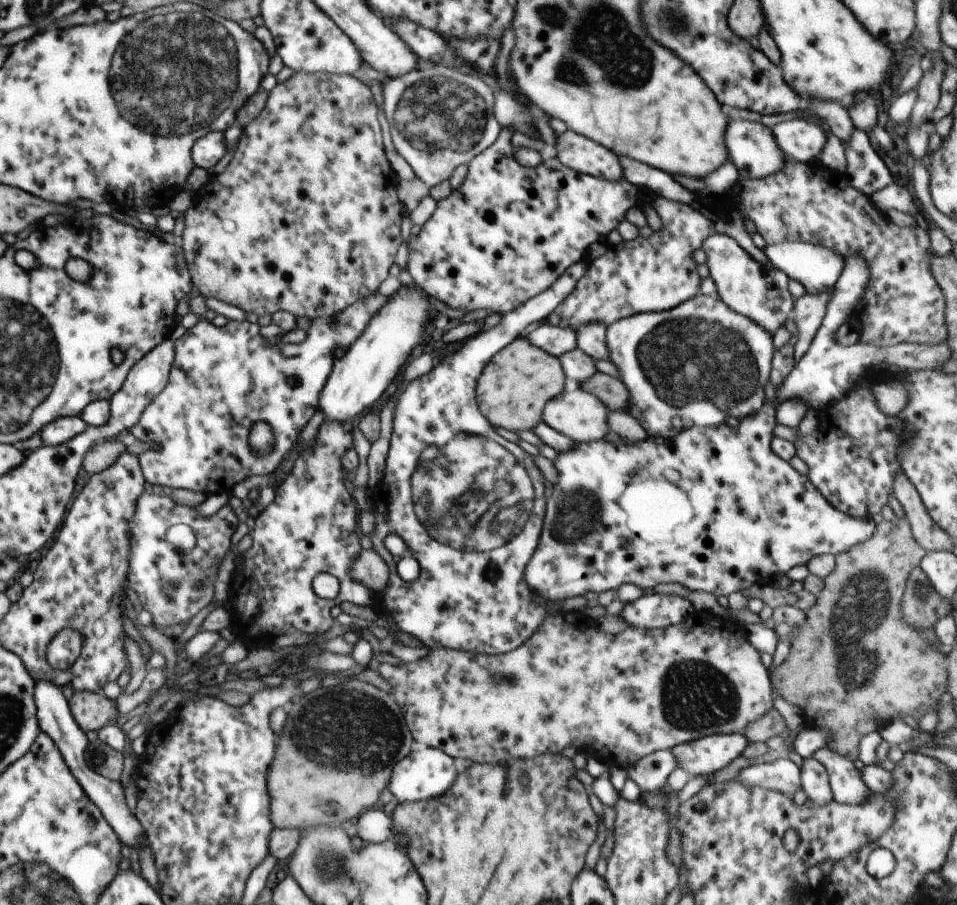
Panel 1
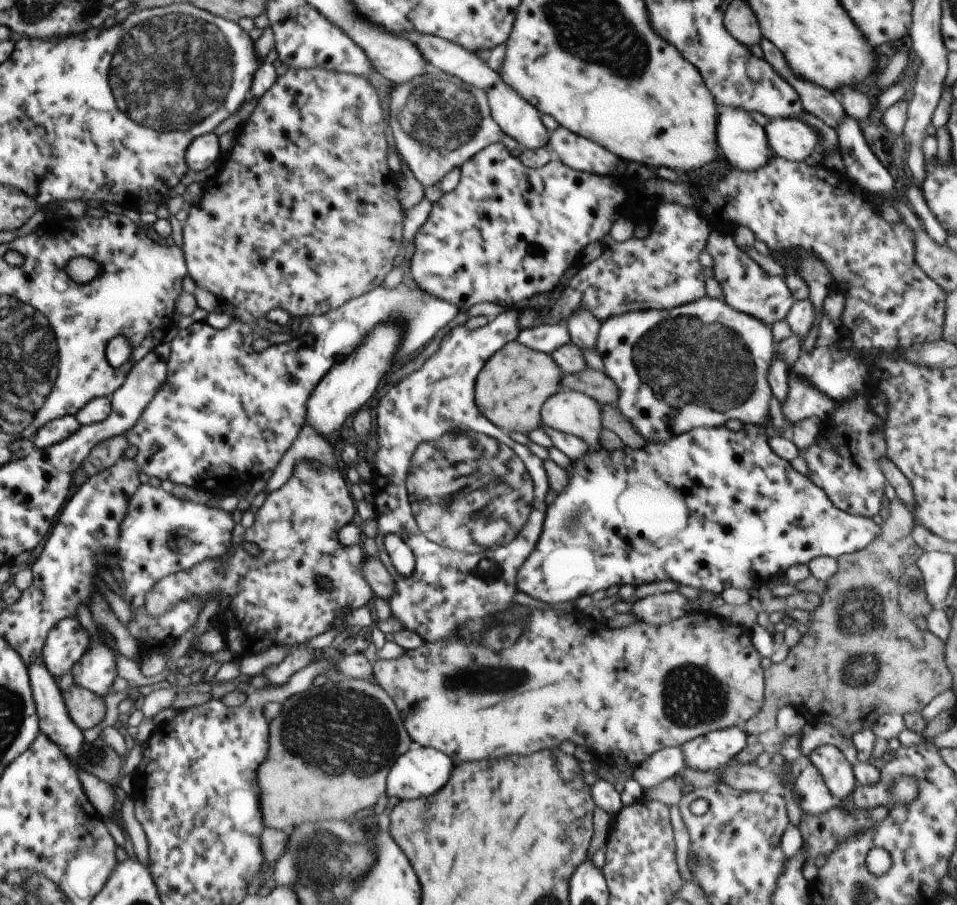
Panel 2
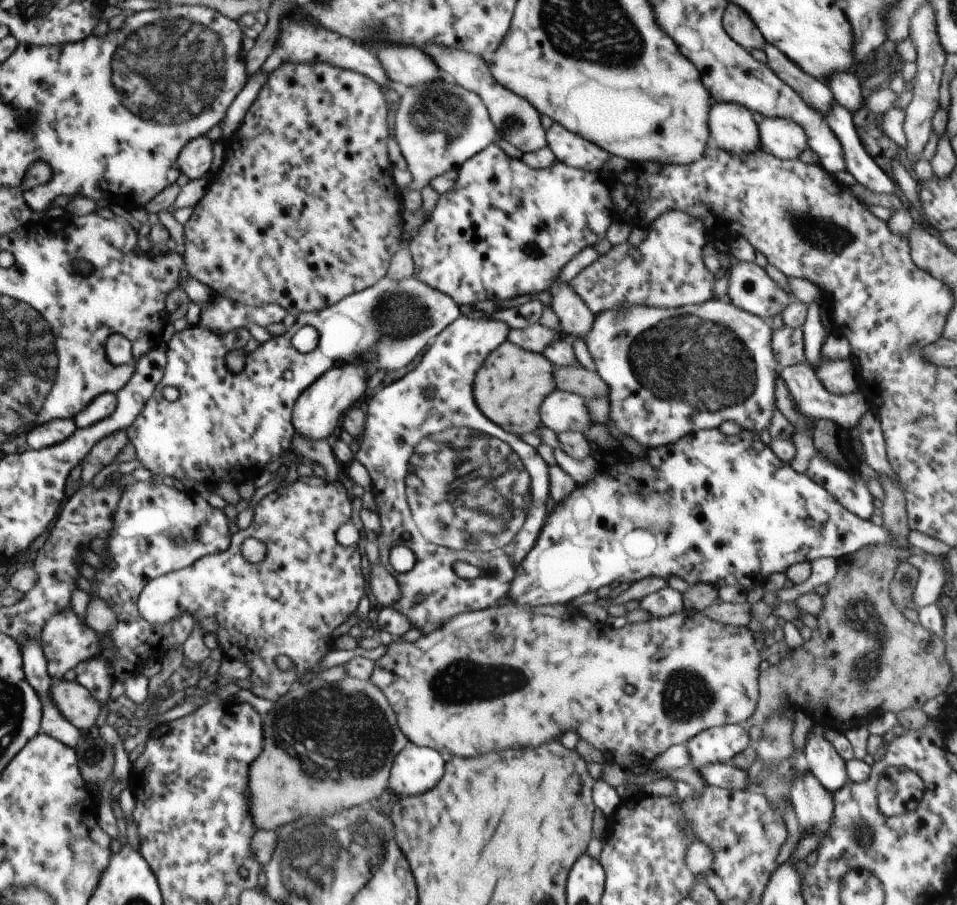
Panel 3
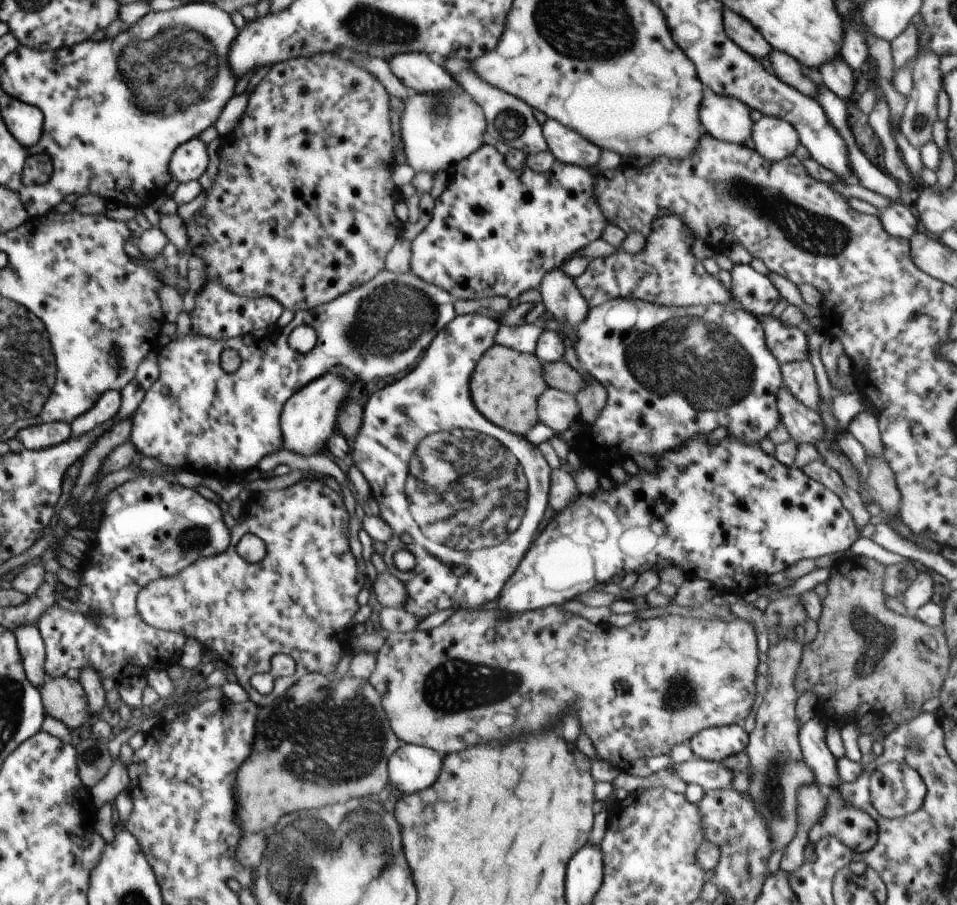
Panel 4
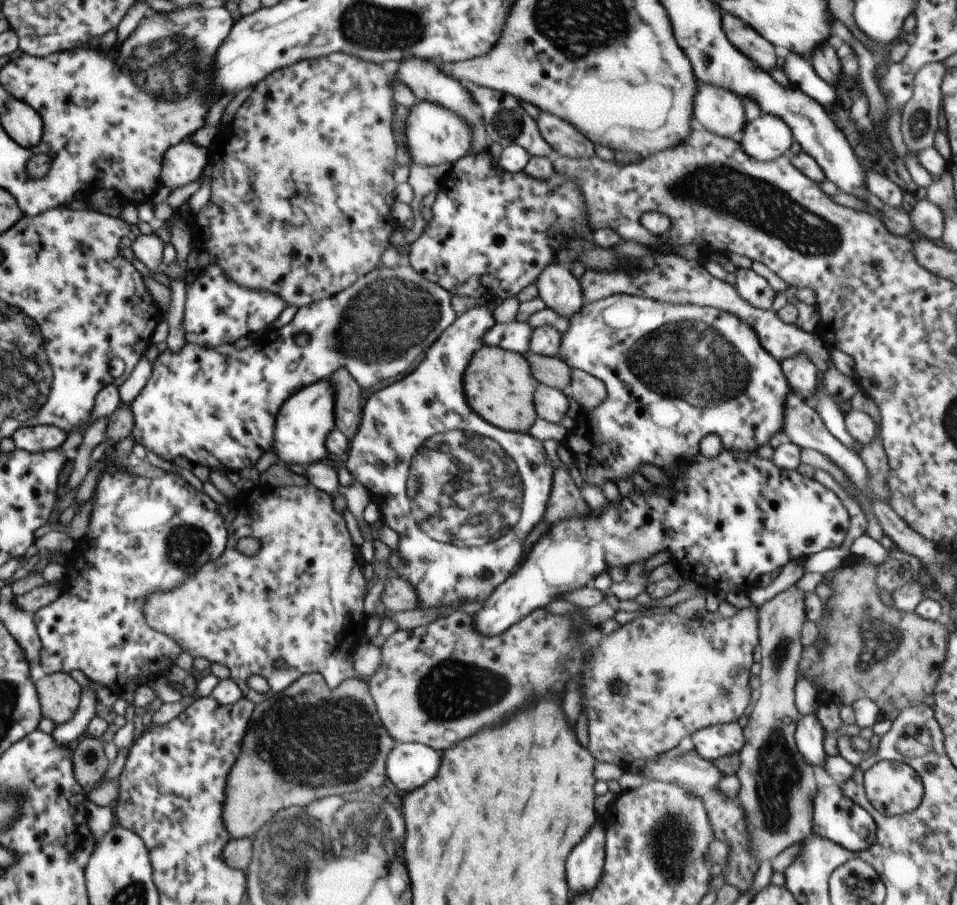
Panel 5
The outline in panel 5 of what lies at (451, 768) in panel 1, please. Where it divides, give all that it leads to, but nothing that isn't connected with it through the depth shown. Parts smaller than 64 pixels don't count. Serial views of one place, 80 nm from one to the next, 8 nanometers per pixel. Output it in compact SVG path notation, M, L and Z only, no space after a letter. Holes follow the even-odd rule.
M396 743L385 763L386 777L396 789L413 792L436 776L441 756L421 743Z

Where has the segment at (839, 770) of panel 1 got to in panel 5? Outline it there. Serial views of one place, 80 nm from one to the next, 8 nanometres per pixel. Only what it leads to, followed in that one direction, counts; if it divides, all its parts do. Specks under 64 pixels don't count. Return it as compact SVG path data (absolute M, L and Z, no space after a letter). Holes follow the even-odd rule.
M808 714L798 720L794 734L796 746L812 766L822 767L822 762L826 760L827 755L823 746L824 733L825 730L816 715Z

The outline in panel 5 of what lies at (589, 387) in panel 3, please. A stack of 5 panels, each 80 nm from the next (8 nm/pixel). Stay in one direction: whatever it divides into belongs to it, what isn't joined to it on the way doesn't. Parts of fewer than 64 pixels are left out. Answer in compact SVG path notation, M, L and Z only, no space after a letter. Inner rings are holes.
M524 352L530 372L538 382L563 391L570 384L571 368L558 357L541 356L534 352Z

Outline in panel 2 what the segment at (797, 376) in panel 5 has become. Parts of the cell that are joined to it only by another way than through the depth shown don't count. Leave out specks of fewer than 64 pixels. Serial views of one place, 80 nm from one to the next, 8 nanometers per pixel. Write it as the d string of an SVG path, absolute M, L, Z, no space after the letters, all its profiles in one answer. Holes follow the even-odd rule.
M789 372L789 391L781 404L781 410L788 422L799 423L808 417L817 416L821 422L831 419L833 410L840 403L826 398L807 381Z

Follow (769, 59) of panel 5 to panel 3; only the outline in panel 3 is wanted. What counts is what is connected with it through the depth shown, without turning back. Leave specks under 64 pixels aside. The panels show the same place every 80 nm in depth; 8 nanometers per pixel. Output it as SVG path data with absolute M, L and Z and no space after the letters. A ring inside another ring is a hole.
M729 4L723 15L724 31L744 50L762 55L766 40L754 22L736 4Z

